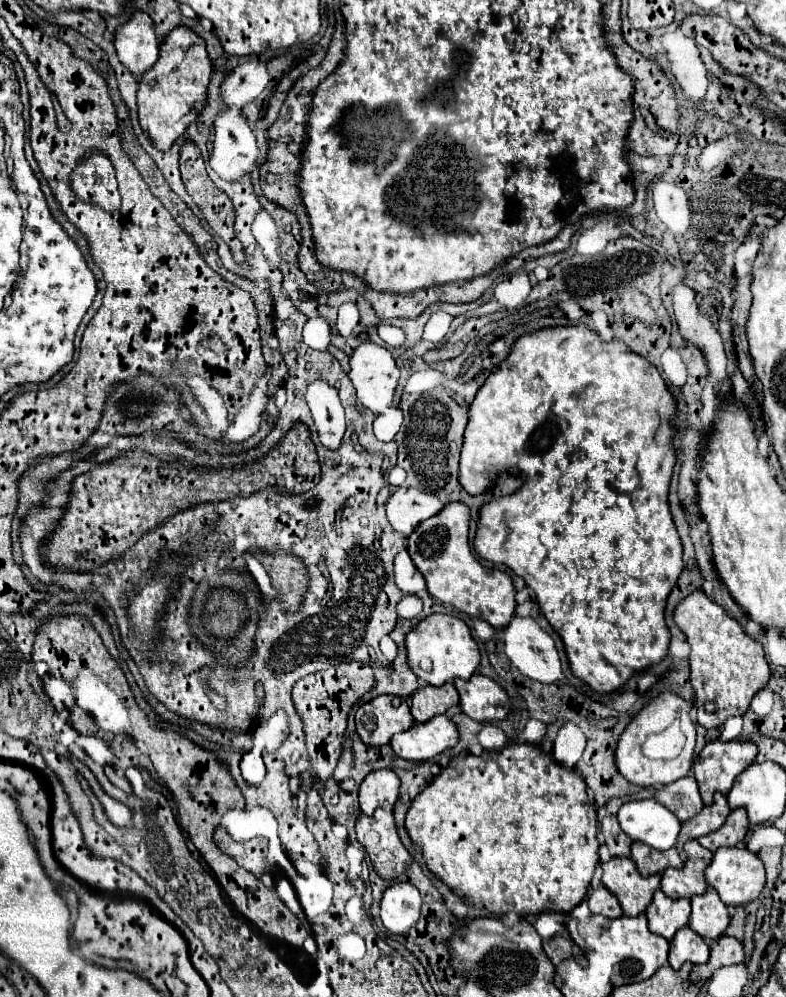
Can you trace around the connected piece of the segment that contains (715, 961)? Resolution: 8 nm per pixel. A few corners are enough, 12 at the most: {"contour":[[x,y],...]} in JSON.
{"contour":[[721,935],[709,961],[699,965],[707,981],[715,969],[745,961],[741,941]]}

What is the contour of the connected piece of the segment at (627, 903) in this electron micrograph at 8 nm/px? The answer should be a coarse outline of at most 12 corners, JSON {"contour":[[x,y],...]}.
{"contour":[[613,857],[603,883],[629,917],[643,913],[661,875],[643,877],[633,859]]}

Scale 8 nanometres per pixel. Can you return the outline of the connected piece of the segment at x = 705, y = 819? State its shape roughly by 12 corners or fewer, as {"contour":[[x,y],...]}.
{"contour":[[717,793],[713,805],[685,821],[675,849],[683,861],[685,841],[717,831],[727,821],[727,797]]}

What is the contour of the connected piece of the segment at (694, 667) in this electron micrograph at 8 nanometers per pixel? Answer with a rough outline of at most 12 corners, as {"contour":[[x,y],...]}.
{"contour":[[703,591],[673,615],[697,723],[723,727],[769,681],[759,641]]}

